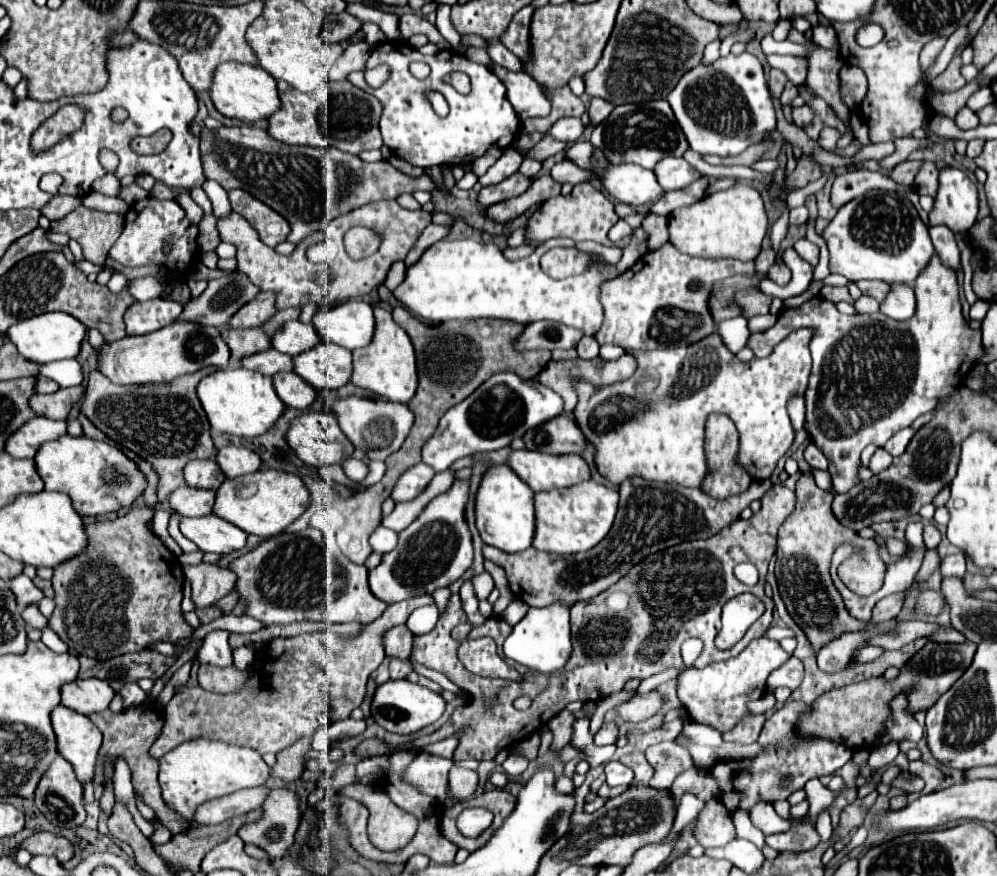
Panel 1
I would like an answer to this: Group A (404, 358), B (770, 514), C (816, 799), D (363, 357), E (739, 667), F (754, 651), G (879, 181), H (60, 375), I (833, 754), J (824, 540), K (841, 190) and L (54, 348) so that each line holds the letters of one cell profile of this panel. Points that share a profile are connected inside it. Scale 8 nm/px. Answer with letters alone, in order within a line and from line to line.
A D
B
C
E F
G K
H
I
J
L

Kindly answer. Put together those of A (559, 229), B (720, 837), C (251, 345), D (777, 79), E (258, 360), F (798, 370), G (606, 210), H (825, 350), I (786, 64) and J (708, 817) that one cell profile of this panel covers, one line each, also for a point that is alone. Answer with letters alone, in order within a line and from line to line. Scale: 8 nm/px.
A G
B J
C
D
E
F
H
I

